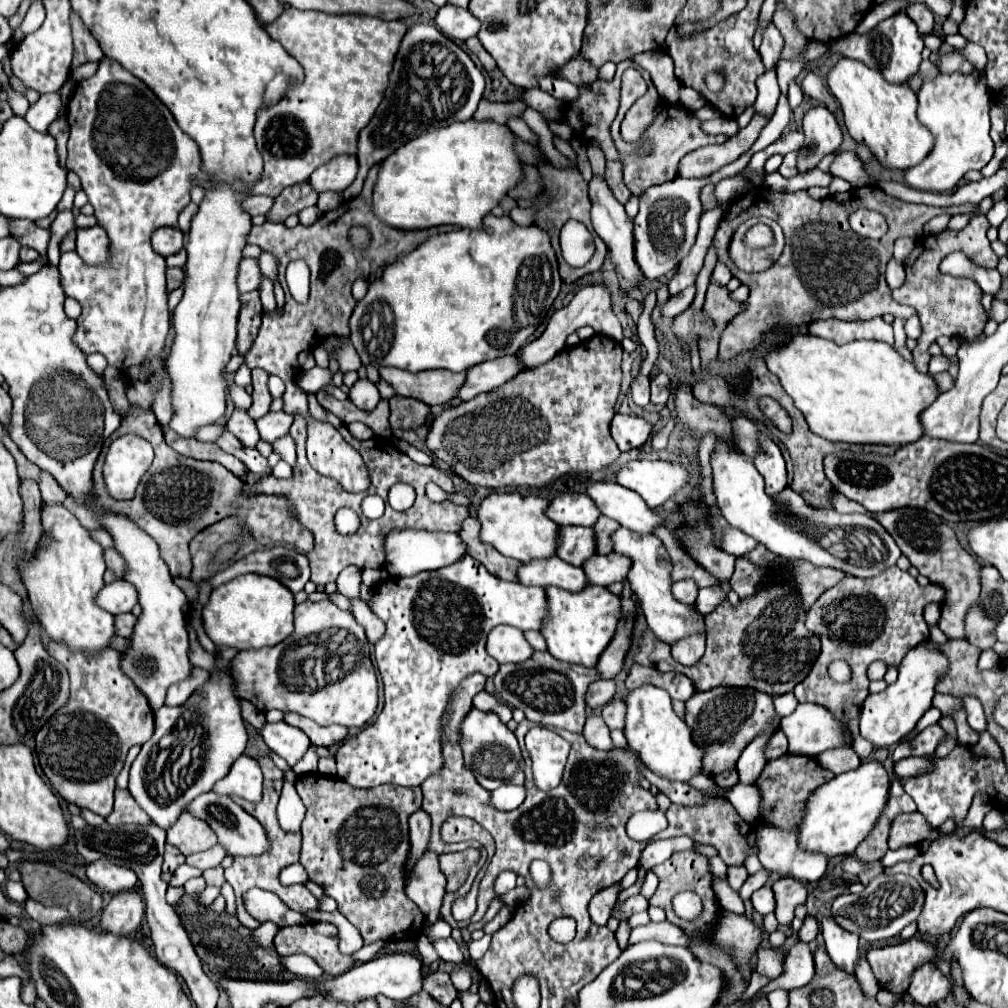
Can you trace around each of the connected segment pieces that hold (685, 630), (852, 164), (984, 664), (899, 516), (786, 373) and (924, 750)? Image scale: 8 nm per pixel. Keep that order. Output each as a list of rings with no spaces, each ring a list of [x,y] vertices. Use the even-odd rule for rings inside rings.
[[[619,528],[619,532],[613,532],[611,538],[615,544],[615,552],[625,554],[633,560],[627,580],[641,602],[641,610],[647,618],[651,632],[669,646],[673,646],[677,640],[683,640],[691,634],[705,634],[707,628],[705,628],[703,616],[693,606],[683,604],[673,598],[673,592],[671,592],[673,562],[671,562],[671,556],[667,554],[663,542],[653,534],[637,534],[637,532],[631,532],[629,528]]]
[[[841,152],[837,156],[837,160],[833,162],[833,166],[831,166],[831,172],[833,172],[833,176],[839,176],[839,178],[847,180],[853,188],[855,186],[861,188],[861,186],[869,186],[871,184],[863,162],[853,152]]]
[[[985,650],[979,654],[979,662],[977,662],[977,668],[981,670],[991,670],[999,664],[999,656],[993,652],[993,650]]]
[[[901,508],[895,512],[877,514],[877,522],[885,526],[885,530],[897,540],[901,552],[911,560],[911,564],[919,570],[919,574],[927,576],[933,584],[939,584],[945,588],[947,594],[941,606],[941,620],[939,620],[939,628],[945,632],[945,636],[965,638],[963,618],[965,618],[965,612],[979,598],[979,590],[981,590],[979,562],[959,546],[955,532],[945,524],[945,520],[941,520],[939,516],[931,512],[923,512],[915,508]],[[923,544],[925,544],[925,552],[923,552]]]
[[[797,334],[789,344],[779,346],[779,348],[773,348],[773,350],[769,352],[769,356],[765,358],[765,364],[767,364],[767,368],[781,380],[783,390],[793,398],[795,406],[805,414],[805,420],[807,420],[811,432],[819,434],[821,438],[825,438],[825,440],[829,440],[829,442],[847,442],[847,444],[861,444],[861,446],[867,446],[867,444],[869,444],[869,446],[895,446],[895,448],[901,448],[901,446],[905,446],[905,444],[913,444],[915,440],[919,440],[919,438],[923,436],[923,426],[921,426],[921,420],[919,420],[921,412],[923,412],[927,406],[931,406],[931,404],[937,400],[937,396],[941,394],[939,388],[937,388],[937,384],[935,384],[935,380],[933,380],[929,374],[919,372],[911,362],[907,362],[903,356],[899,356],[893,346],[889,346],[889,344],[885,344],[885,342],[875,342],[875,340],[855,340],[855,342],[837,346],[835,342],[825,340],[825,338],[815,338],[815,336],[801,336],[801,334]]]
[[[939,724],[927,726],[917,738],[913,738],[907,744],[897,744],[893,752],[893,762],[899,762],[907,756],[929,756],[935,752],[935,748],[945,740],[945,732]]]

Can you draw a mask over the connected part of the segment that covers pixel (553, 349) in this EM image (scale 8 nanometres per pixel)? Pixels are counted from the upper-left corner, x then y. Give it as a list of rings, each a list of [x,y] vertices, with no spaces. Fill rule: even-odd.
[[[595,284],[595,286],[581,288],[575,294],[575,298],[569,302],[569,306],[565,306],[561,310],[555,310],[555,314],[551,316],[545,332],[537,340],[529,342],[527,346],[523,346],[519,350],[519,358],[523,360],[523,366],[525,368],[535,368],[535,366],[541,366],[547,360],[551,360],[555,354],[559,354],[565,348],[567,336],[573,334],[581,326],[593,326],[593,330],[597,334],[603,334],[603,336],[609,336],[609,338],[621,342],[623,330],[621,330],[621,324],[619,324],[619,320],[615,318],[613,310],[611,310],[611,292],[609,292],[609,288],[605,284]]]

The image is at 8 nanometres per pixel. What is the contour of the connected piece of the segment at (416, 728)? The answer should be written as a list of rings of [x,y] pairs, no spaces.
[[[465,556],[441,570],[419,572],[413,578],[389,578],[387,582],[373,588],[373,602],[369,606],[387,626],[383,638],[375,644],[375,660],[385,688],[385,706],[371,726],[339,746],[337,774],[355,788],[373,788],[387,782],[409,788],[421,786],[443,766],[441,716],[449,704],[451,692],[465,676],[473,672],[495,676],[495,670],[499,670],[497,660],[491,658],[485,650],[487,634],[499,624],[539,632],[547,616],[545,590],[537,586],[503,582],[491,576],[483,564],[471,556]]]

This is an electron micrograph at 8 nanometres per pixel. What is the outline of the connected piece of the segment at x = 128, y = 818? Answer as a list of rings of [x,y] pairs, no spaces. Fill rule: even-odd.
[[[123,786],[115,789],[113,812],[111,816],[107,816],[107,822],[111,826],[119,826],[119,824],[151,824],[153,820],[143,812],[143,808],[139,808],[139,804],[135,804],[131,794]]]

